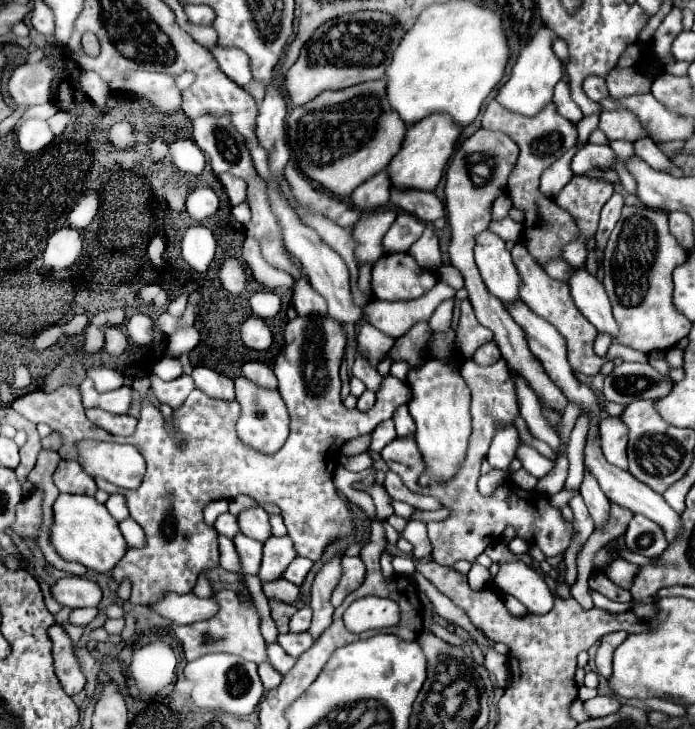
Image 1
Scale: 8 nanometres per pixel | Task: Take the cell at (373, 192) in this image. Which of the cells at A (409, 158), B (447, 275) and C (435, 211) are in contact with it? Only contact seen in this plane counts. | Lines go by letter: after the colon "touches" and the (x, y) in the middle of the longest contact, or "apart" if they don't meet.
A: touches (389, 178)
B: apart
C: touches (390, 195)

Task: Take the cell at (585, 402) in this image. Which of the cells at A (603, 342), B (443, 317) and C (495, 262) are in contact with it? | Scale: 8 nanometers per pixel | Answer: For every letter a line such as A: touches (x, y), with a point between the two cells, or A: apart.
A: apart
B: apart
C: touches (511, 301)

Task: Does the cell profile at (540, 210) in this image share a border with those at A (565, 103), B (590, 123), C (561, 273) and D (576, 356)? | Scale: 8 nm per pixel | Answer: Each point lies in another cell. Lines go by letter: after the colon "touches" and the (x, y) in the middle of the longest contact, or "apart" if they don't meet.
A: touches (561, 114)
B: touches (577, 133)
C: touches (551, 259)
D: touches (533, 256)

